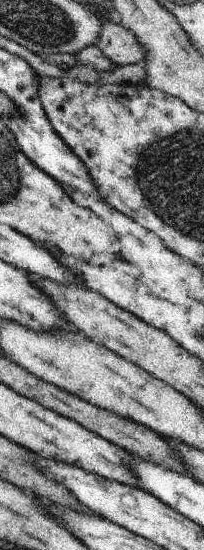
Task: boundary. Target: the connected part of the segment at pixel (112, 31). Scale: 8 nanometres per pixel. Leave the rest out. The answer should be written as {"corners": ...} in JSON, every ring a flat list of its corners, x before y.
{"corners":[[106,22,101,29,101,37,95,43,101,53,111,59,116,66,144,64,145,49,137,37,121,24]]}

